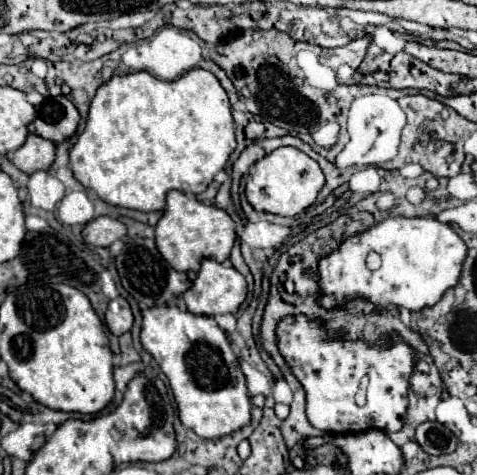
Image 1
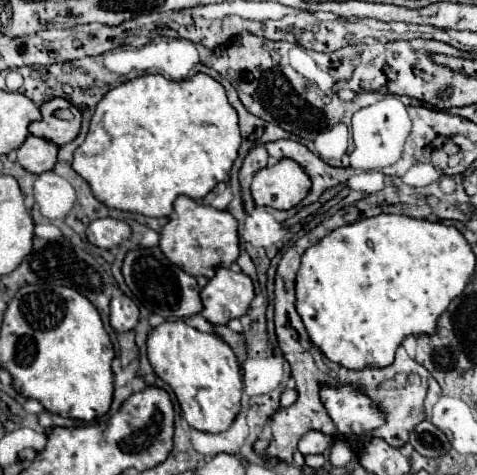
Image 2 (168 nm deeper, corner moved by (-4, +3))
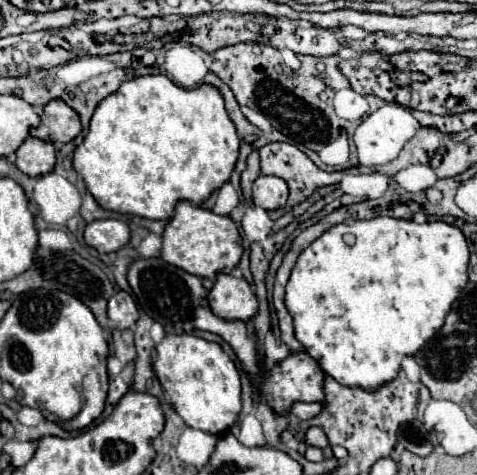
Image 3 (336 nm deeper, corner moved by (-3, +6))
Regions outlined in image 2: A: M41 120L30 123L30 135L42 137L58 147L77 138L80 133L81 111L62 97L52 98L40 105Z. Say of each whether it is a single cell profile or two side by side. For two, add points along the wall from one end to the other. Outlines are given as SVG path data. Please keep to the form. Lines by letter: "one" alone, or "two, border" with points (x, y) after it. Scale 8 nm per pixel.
A: one

